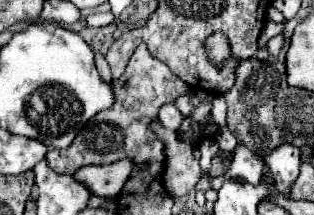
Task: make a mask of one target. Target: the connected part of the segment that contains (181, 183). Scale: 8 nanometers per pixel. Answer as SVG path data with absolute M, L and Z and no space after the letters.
M153 123L153 129L161 141L165 141L167 169L163 175L163 187L173 197L183 197L183 193L195 187L195 181L201 179L199 167L199 141L185 141L175 131L163 129L159 123Z

